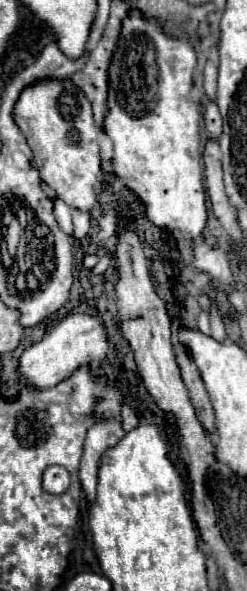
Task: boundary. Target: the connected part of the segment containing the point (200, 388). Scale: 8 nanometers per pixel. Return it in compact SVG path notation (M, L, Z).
M175 343L175 355L177 355L177 363L179 363L179 369L181 369L183 383L189 391L189 399L195 407L197 419L201 421L205 431L215 433L215 411L213 411L213 405L209 401L209 395L205 391L205 385L201 381L201 375L197 371L193 359L187 355L187 351L181 343Z

